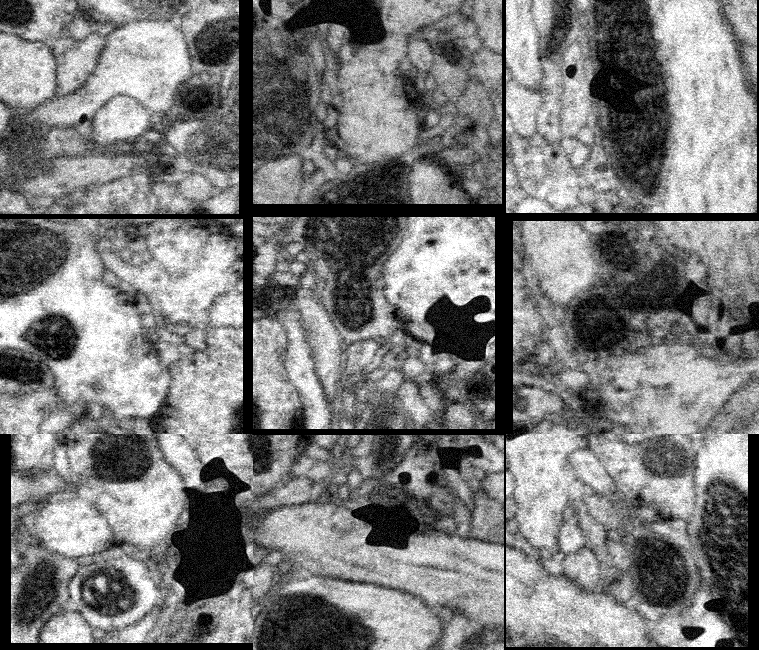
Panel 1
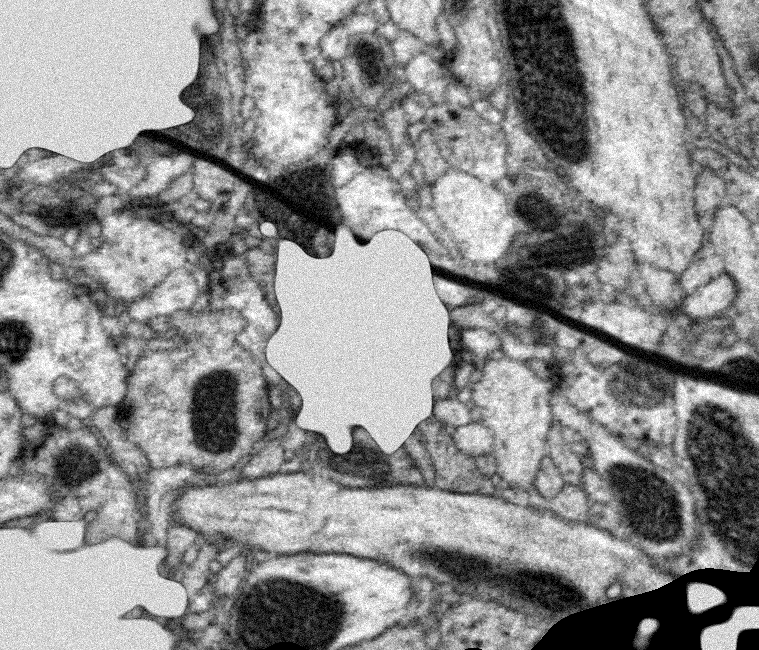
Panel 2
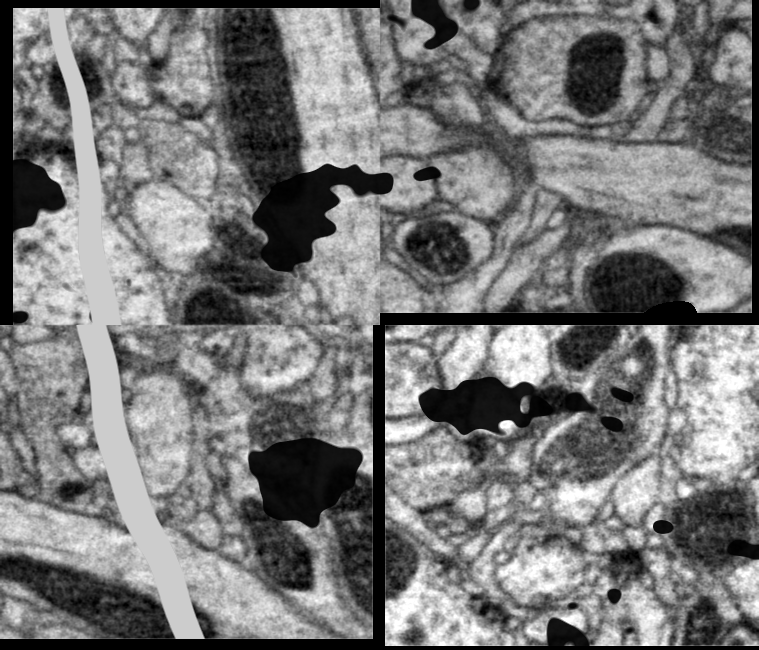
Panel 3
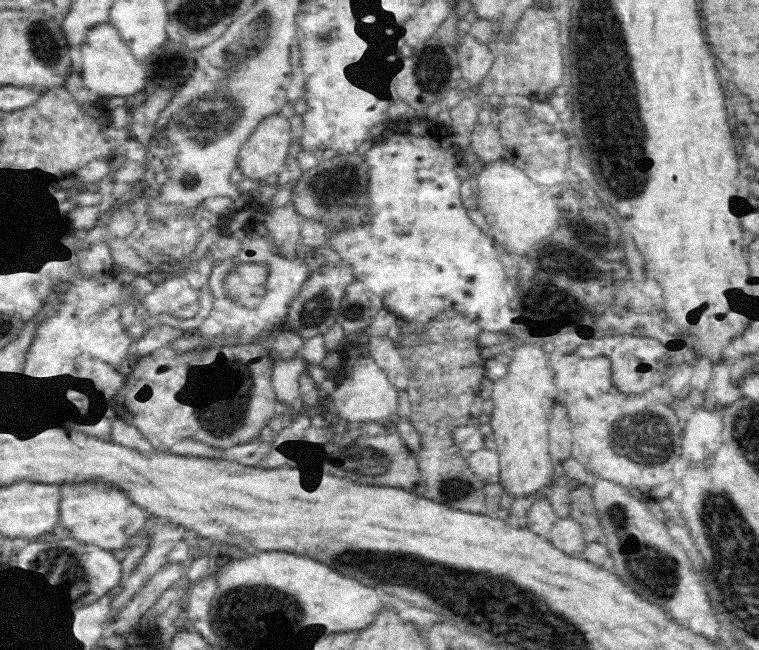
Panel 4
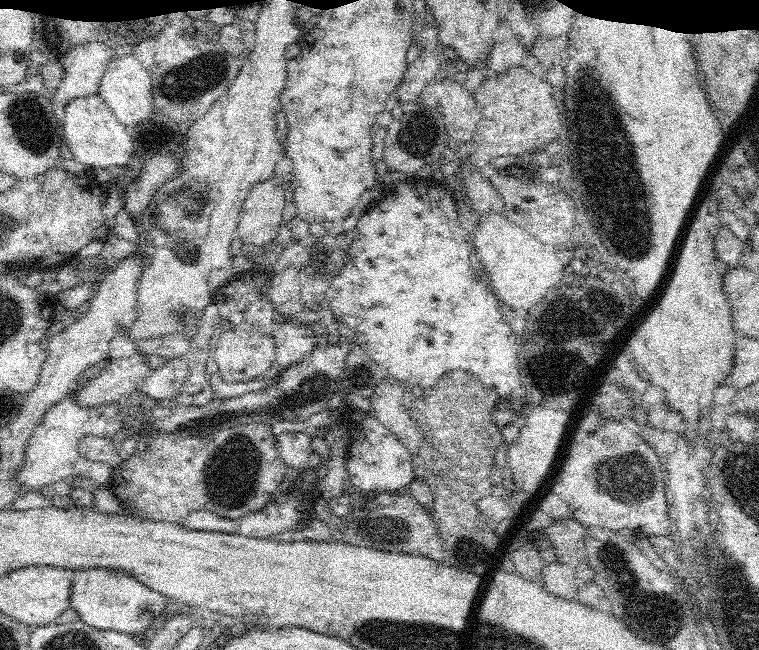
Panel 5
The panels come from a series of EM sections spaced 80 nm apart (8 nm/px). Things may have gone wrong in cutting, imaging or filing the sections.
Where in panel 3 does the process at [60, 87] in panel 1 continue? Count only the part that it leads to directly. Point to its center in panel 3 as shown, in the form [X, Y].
[457, 366]

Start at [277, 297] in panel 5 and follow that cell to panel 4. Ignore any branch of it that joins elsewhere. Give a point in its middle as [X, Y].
[284, 225]

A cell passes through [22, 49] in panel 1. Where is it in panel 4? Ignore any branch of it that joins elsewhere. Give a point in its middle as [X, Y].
[13, 48]

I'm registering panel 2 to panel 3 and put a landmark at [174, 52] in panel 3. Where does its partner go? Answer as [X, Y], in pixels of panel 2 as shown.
[456, 31]

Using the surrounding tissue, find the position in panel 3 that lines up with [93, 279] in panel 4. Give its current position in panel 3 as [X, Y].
[469, 614]

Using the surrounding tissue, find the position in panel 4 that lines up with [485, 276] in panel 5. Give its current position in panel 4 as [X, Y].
[480, 211]

